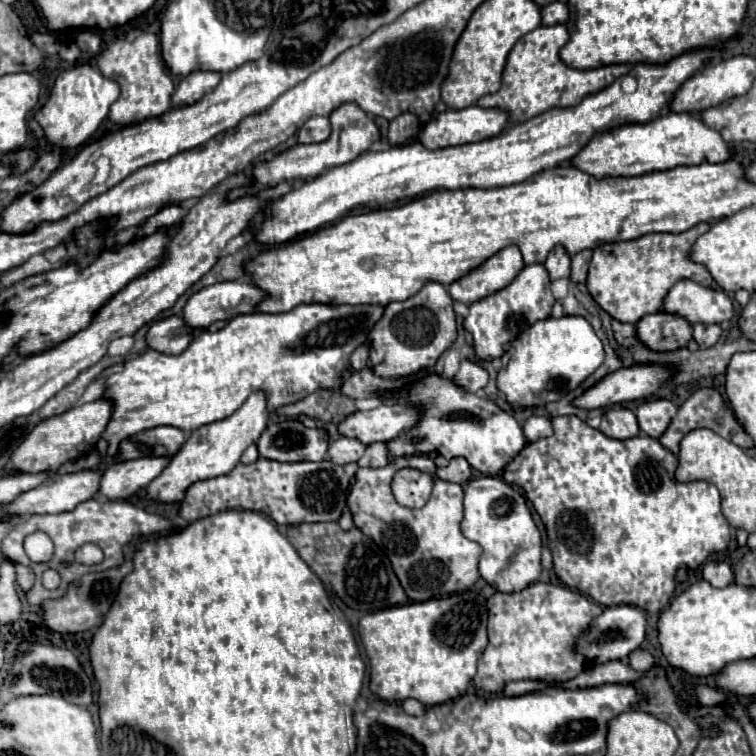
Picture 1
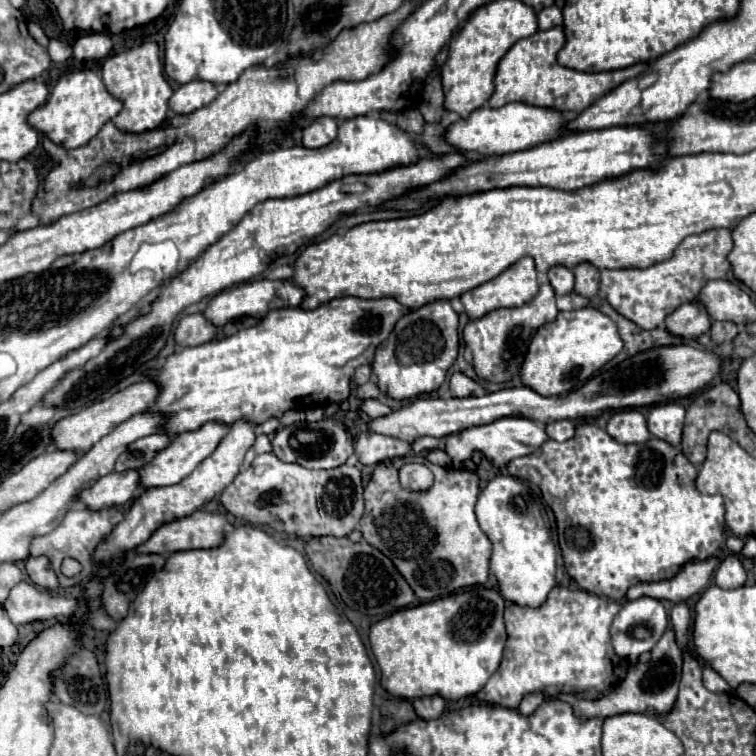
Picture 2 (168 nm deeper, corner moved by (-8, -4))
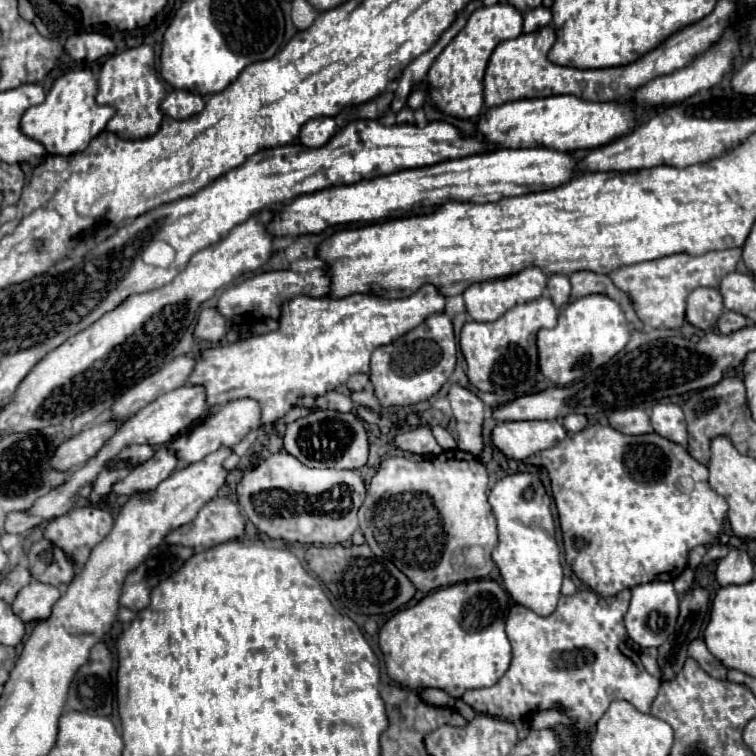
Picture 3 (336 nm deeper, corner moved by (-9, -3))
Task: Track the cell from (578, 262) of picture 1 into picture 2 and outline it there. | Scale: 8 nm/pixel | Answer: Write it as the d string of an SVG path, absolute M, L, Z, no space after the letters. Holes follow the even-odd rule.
M582 262L578 266L572 268L574 276L576 276L576 284L574 284L574 292L586 298L592 298L598 294L598 284L600 284L600 272L596 266L592 266L590 262Z

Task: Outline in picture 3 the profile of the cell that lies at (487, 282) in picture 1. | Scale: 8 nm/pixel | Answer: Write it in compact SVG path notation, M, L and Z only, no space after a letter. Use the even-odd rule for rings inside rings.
M527 267L523 271L519 271L513 277L501 279L501 281L493 281L493 283L473 283L465 289L463 299L465 299L465 307L467 313L475 319L475 321L497 321L501 315L505 315L511 307L521 305L521 303L529 303L533 299L539 299L545 291L547 285L547 275L537 269L537 267Z

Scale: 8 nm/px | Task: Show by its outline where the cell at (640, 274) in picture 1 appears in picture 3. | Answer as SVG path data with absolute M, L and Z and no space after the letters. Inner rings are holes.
M741 249L709 251L705 255L693 257L687 253L677 253L645 263L635 263L619 267L611 273L613 283L631 295L637 317L651 329L679 329L685 323L685 299L695 287L717 287L727 273L733 273L737 261L741 259Z

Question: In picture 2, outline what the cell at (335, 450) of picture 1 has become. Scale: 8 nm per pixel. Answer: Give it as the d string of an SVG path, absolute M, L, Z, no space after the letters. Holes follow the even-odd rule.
M362 432L354 442L354 452L358 460L366 466L374 466L384 458L402 458L412 452L410 444L398 438L382 436L376 432Z

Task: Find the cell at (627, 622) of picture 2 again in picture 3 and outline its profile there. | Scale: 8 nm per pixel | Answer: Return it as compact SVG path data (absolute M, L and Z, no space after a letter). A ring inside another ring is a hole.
M651 581L631 589L631 605L625 615L627 635L639 647L659 647L665 643L665 637L673 633L679 617L679 595L671 581Z

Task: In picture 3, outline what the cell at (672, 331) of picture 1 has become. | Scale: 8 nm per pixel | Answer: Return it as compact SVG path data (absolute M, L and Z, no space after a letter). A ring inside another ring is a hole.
M697 287L687 299L687 321L699 329L711 329L723 313L723 297L717 287Z

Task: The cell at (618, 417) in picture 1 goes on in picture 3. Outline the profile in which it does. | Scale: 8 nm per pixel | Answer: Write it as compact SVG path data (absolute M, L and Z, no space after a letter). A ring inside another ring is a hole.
M621 409L609 415L609 425L625 435L643 435L651 433L651 421L649 415L643 409Z

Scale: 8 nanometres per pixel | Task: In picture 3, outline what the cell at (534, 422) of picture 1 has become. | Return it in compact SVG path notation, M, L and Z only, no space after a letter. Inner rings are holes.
M569 415L569 417L565 417L563 419L563 425L565 425L565 429L567 431L581 431L583 427L587 427L587 423L589 423L589 419L587 419L587 415Z

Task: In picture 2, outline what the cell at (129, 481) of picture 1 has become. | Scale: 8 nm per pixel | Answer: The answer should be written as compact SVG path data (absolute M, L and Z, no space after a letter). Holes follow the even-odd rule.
M208 422L204 424L200 430L194 432L184 432L174 436L174 440L170 442L168 448L164 448L160 454L156 454L156 458L152 462L148 462L148 466L142 466L138 470L140 474L140 486L142 488L156 488L156 486L168 486L168 484L178 484L182 478L186 478L206 456L210 456L214 452L214 448L218 446L218 442L226 436L228 426L226 424L218 424L218 422Z

